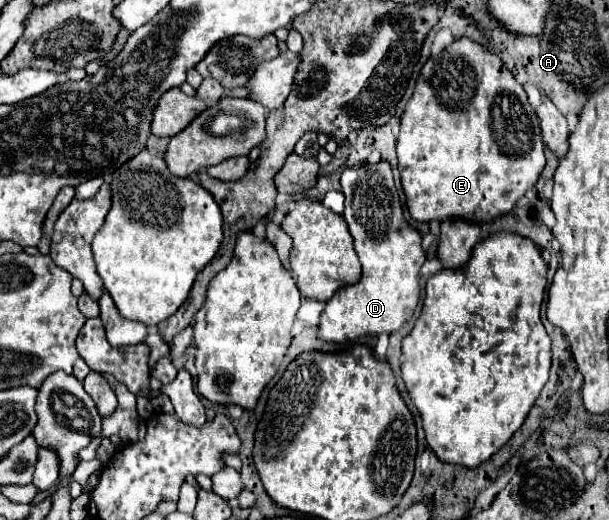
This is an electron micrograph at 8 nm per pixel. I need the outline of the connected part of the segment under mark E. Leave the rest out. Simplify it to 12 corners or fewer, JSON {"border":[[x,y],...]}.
{"border":[[468,37],[424,63],[396,153],[416,221],[486,223],[546,165]]}

